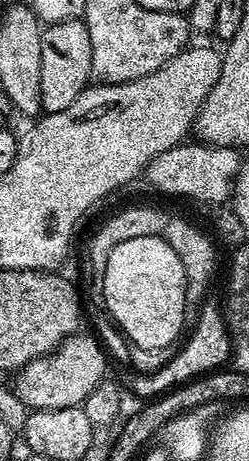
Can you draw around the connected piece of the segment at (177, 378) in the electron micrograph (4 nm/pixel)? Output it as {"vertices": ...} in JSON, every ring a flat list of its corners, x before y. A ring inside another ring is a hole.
{"vertices":[[204,301,203,305,199,307,199,317,193,322,195,331,191,335,189,335,190,333,186,335,187,343,176,349,173,360,169,360,169,364,165,364,165,368,161,368,157,372,135,376,135,379,129,384,131,393,142,400,154,400,160,396,167,396,176,388,185,386,189,382,228,365,227,357,231,354,233,334,227,325,224,307,220,303,218,306,217,303,211,301]]}

